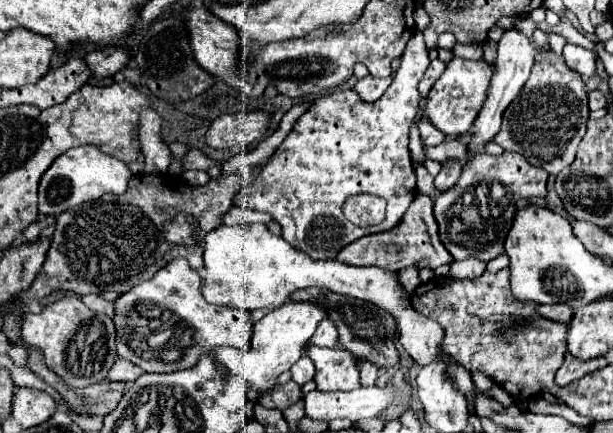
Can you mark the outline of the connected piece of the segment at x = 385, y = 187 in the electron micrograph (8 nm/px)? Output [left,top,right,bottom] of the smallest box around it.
[235,31,429,259]

